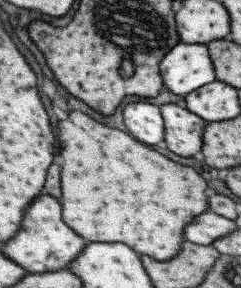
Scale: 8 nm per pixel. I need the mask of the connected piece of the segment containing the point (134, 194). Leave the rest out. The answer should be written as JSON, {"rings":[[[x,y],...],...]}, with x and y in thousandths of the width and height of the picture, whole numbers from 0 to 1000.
{"rings":[[[295,385],[278,413],[261,420],[237,420],[237,497],[245,497],[245,545],[261,552],[253,566],[253,601],[245,601],[245,622],[253,622],[253,684],[245,684],[245,705],[253,705],[253,753],[270,767],[278,788],[295,788],[328,823],[361,830],[361,837],[419,837],[419,844],[519,844],[535,851],[544,865],[593,878],[593,885],[618,885],[627,899],[651,899],[651,906],[685,906],[718,892],[718,878],[743,872],[743,851],[759,837],[751,809],[759,809],[759,788],[826,740],[851,733],[859,719],[859,698],[851,698],[851,677],[842,677],[842,656],[851,656],[851,628],[834,608],[817,608],[793,580],[768,580],[768,573],[743,573],[743,566],[718,566],[701,559],[693,545],[660,538],[651,524],[627,524],[610,517],[602,503],[568,497],[552,476],[519,469],[510,455],[485,455],[485,448],[452,448],[402,420],[386,420],[378,406],[361,406],[353,392],[328,392],[328,385]]]}

